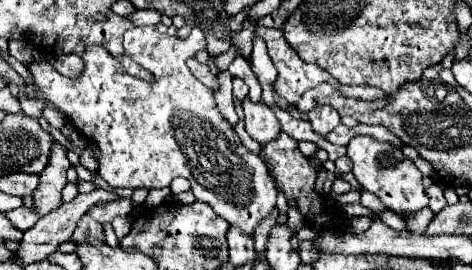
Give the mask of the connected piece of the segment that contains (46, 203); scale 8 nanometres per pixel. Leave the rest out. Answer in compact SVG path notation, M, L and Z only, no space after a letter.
M54 143L48 167L40 173L40 187L36 187L32 195L34 205L30 209L36 215L44 217L62 205L62 189L68 183L66 181L68 167L70 167L70 161L66 159L66 149L60 143Z

